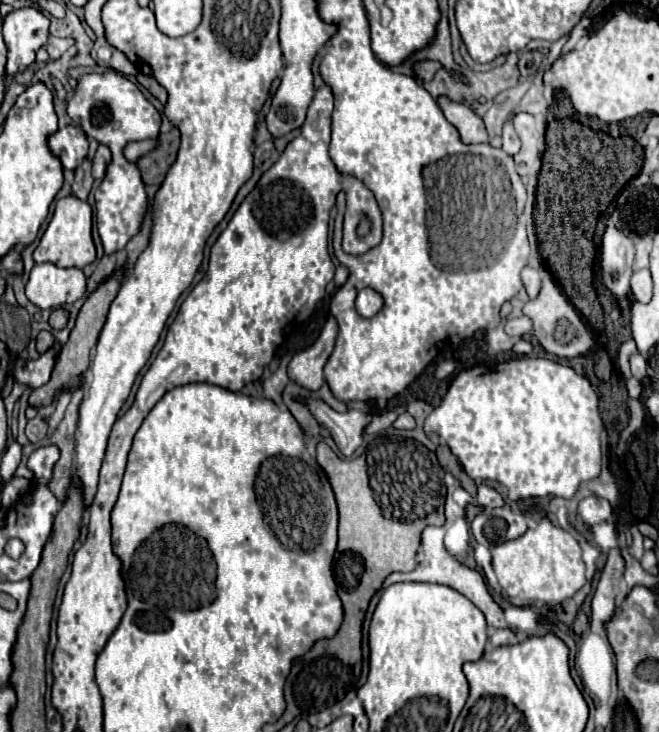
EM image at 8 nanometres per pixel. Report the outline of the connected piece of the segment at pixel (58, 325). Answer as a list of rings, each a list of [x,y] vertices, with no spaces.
[[[64,308],[52,310],[52,314],[50,314],[50,326],[54,330],[62,330],[62,328],[66,328],[66,324],[68,324],[68,312]]]

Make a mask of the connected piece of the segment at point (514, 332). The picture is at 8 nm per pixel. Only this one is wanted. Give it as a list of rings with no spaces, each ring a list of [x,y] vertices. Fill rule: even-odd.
[[[528,316],[510,318],[510,320],[504,324],[504,330],[506,330],[506,334],[510,334],[510,336],[522,338],[522,336],[526,336],[526,334],[532,332],[532,320],[530,320]]]

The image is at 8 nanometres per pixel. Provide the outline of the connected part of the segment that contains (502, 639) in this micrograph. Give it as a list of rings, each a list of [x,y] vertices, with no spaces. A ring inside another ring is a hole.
[[[494,630],[490,636],[492,646],[506,646],[506,644],[516,644],[516,634],[514,630]]]

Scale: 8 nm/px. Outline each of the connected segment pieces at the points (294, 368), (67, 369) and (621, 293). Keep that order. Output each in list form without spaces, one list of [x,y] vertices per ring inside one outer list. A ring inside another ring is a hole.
[[[328,318],[328,322],[324,324],[318,340],[298,352],[290,364],[288,364],[288,376],[290,380],[298,382],[300,386],[308,388],[308,390],[318,390],[322,384],[324,384],[324,366],[334,350],[334,344],[336,344],[336,336],[338,336],[338,324],[336,324],[336,318]]]
[[[118,270],[108,282],[100,284],[98,290],[84,302],[84,306],[82,306],[82,310],[80,310],[80,314],[78,314],[78,318],[76,318],[76,326],[74,326],[74,330],[70,332],[70,340],[62,346],[62,350],[60,350],[58,356],[56,356],[56,364],[54,364],[54,370],[52,370],[50,380],[48,380],[44,386],[32,390],[30,398],[28,398],[28,404],[30,404],[30,406],[48,406],[48,402],[52,402],[52,398],[54,398],[56,392],[60,392],[60,390],[64,390],[64,388],[68,388],[68,386],[74,388],[74,386],[80,382],[80,374],[88,370],[90,348],[92,348],[94,342],[98,340],[98,334],[100,334],[102,326],[104,326],[108,308],[110,308],[114,296],[118,294],[118,288],[120,288],[120,284],[122,284],[122,276],[124,276],[124,272]]]
[[[608,224],[602,238],[602,280],[618,298],[628,298],[634,264],[634,244],[614,224]]]

